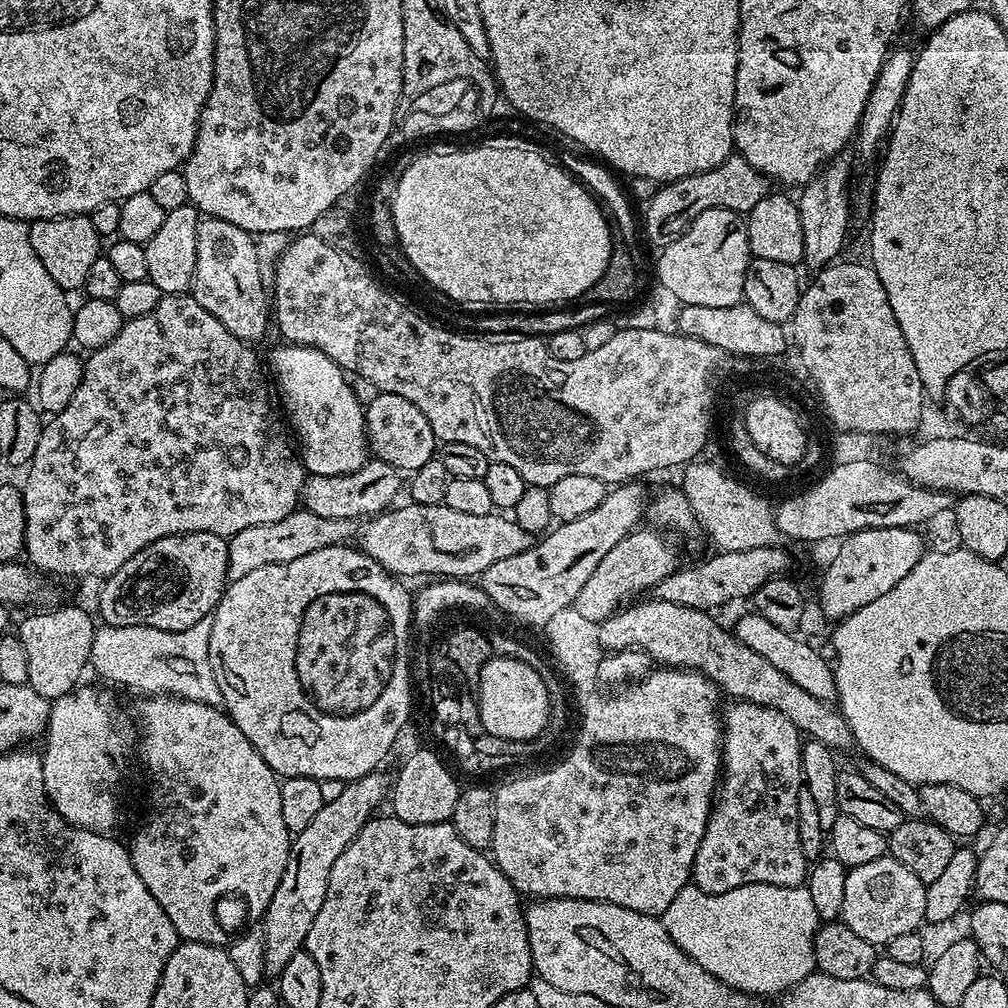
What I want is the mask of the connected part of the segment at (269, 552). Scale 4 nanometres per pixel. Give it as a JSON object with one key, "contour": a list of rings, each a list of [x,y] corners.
{"contour":[[[297,510],[278,522],[266,522],[262,526],[250,526],[246,530],[238,530],[228,540],[228,578],[229,581],[243,578],[250,574],[250,570],[259,570],[262,566],[274,566],[282,562],[294,562],[294,558],[302,558],[302,554],[314,554],[314,550],[329,548],[335,544],[343,545],[345,542],[357,535],[358,524],[355,520],[346,518],[322,518],[318,514],[307,510]]]}

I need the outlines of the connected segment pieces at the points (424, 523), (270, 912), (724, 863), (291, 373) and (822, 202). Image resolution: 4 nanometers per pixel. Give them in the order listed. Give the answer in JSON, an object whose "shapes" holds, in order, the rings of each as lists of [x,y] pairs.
{"shapes":[[[[405,502],[401,508],[396,506],[371,517],[359,533],[358,544],[364,553],[374,558],[374,562],[397,578],[420,575],[427,578],[476,578],[494,562],[522,554],[534,542],[533,533],[522,530],[515,519],[508,517],[507,520],[504,516],[507,515],[461,514],[459,510],[450,510],[445,504],[422,506]]],[[[377,770],[360,780],[345,783],[341,796],[334,798],[334,802],[324,803],[322,810],[318,810],[316,817],[310,821],[310,826],[306,826],[306,830],[295,833],[291,837],[292,845],[290,854],[286,858],[286,870],[282,870],[282,882],[278,882],[278,890],[274,890],[274,898],[270,898],[270,906],[264,911],[262,921],[265,977],[280,977],[282,966],[286,966],[286,962],[290,962],[290,958],[294,958],[294,954],[304,948],[306,934],[310,934],[310,926],[314,922],[314,918],[318,918],[318,910],[322,910],[322,902],[326,898],[326,886],[330,886],[330,870],[334,870],[334,862],[338,858],[338,854],[342,854],[342,850],[346,850],[346,846],[350,846],[350,842],[358,834],[358,830],[362,830],[362,826],[366,826],[366,822],[372,819],[374,813],[379,809],[376,807],[383,800],[385,803],[386,797],[389,795],[390,780],[382,773],[383,771]]],[[[736,700],[732,705],[725,707],[722,712],[722,783],[718,788],[718,795],[714,800],[714,807],[708,814],[708,825],[706,834],[698,846],[698,854],[694,858],[692,867],[691,883],[697,888],[710,894],[722,894],[726,890],[734,890],[738,886],[747,884],[769,884],[770,886],[786,886],[787,888],[798,888],[805,883],[810,871],[810,862],[802,854],[802,838],[798,838],[798,794],[802,787],[800,768],[802,733],[796,729],[794,722],[786,718],[773,708],[751,704],[746,700]]],[[[288,344],[283,346],[272,356],[272,372],[280,383],[280,396],[284,399],[284,408],[288,411],[287,423],[292,423],[291,431],[296,431],[295,439],[299,444],[298,455],[304,465],[305,473],[313,476],[337,476],[350,474],[358,470],[370,459],[370,445],[368,443],[368,430],[364,426],[365,405],[358,402],[354,394],[349,377],[344,369],[339,368],[322,350],[317,348],[304,348],[301,344]]],[[[837,154],[828,163],[799,189],[798,207],[802,218],[802,244],[804,246],[805,265],[809,264],[812,270],[827,268],[829,264],[837,259],[836,256],[844,248],[844,239],[848,236],[848,183],[852,180],[852,160],[851,155]]]]}

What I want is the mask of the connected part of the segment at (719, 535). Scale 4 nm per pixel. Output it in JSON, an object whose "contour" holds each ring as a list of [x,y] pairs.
{"contour":[[[697,458],[683,465],[684,497],[694,510],[699,527],[708,531],[708,536],[722,552],[754,550],[777,543],[776,517],[773,505],[767,504],[756,492],[751,492],[740,480],[727,476],[720,468],[707,464],[704,458]]]}

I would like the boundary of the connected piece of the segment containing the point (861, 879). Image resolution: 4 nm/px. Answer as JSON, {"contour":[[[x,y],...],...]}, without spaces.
{"contour":[[[886,854],[882,859],[866,862],[865,865],[847,871],[841,921],[850,926],[850,930],[853,930],[858,937],[877,946],[886,946],[892,938],[917,931],[920,926],[918,924],[925,921],[926,888],[927,885],[924,885],[916,874],[911,873],[906,866]]]}

